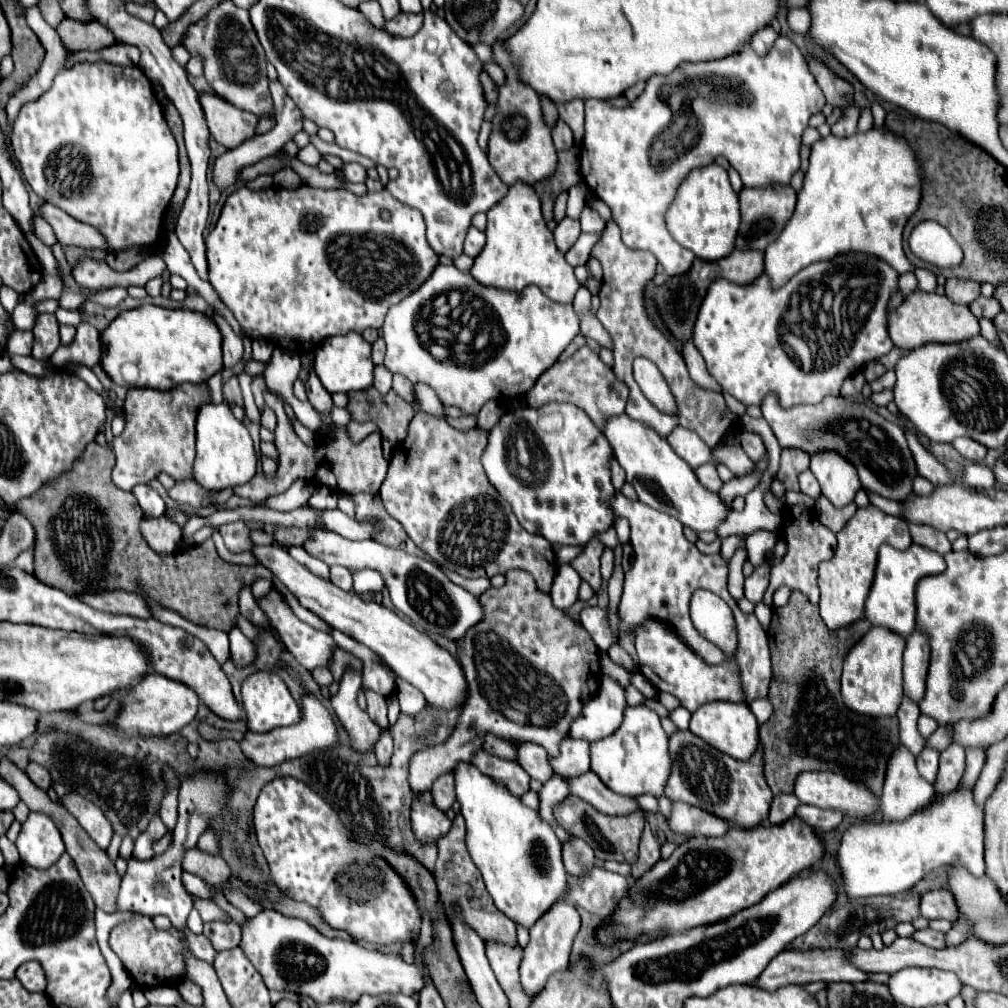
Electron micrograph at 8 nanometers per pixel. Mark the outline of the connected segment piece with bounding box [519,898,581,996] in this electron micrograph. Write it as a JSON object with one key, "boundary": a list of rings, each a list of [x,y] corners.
{"boundary":[[[563,898],[557,900],[529,930],[531,940],[529,944],[523,948],[523,960],[519,966],[521,972],[521,984],[527,990],[529,996],[535,996],[537,992],[541,992],[541,988],[545,986],[545,982],[549,980],[549,976],[553,976],[555,972],[563,972],[565,968],[569,968],[569,954],[571,954],[571,946],[573,940],[577,936],[581,928],[581,916],[575,904],[565,902]]]}

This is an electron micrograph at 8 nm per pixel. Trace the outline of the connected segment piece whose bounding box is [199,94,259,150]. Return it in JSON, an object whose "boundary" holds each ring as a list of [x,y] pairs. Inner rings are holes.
{"boundary":[[[203,94],[199,100],[207,116],[211,136],[225,148],[237,148],[239,144],[255,136],[259,118],[253,112],[235,108],[217,94]]]}

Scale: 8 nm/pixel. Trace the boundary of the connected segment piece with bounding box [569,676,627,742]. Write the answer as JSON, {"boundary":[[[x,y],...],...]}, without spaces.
{"boundary":[[[605,676],[599,694],[589,704],[585,704],[581,716],[573,722],[569,736],[589,742],[611,736],[621,726],[625,710],[627,700],[623,686],[611,676]]]}

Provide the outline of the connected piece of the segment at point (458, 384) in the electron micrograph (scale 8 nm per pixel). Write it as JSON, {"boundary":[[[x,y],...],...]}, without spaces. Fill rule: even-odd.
{"boundary":[[[439,264],[433,274],[407,298],[403,298],[399,304],[389,308],[383,324],[383,338],[387,342],[387,354],[385,354],[385,366],[391,372],[401,372],[407,376],[413,384],[425,382],[429,384],[437,396],[441,396],[441,402],[445,406],[459,406],[463,414],[477,414],[481,406],[495,398],[495,400],[507,400],[515,398],[519,394],[527,394],[537,378],[553,366],[553,362],[559,358],[559,354],[567,348],[567,344],[573,340],[573,336],[579,334],[579,318],[573,312],[573,306],[561,306],[553,300],[549,300],[537,286],[527,286],[523,292],[505,292],[505,290],[493,290],[477,284],[471,274],[461,272],[457,266]],[[449,290],[471,290],[475,296],[483,298],[493,312],[497,314],[499,326],[503,328],[503,342],[499,344],[499,350],[485,360],[483,364],[457,364],[451,360],[435,360],[429,350],[421,344],[417,332],[415,332],[415,318],[421,310],[421,306],[433,298],[437,298],[443,292]]]}

